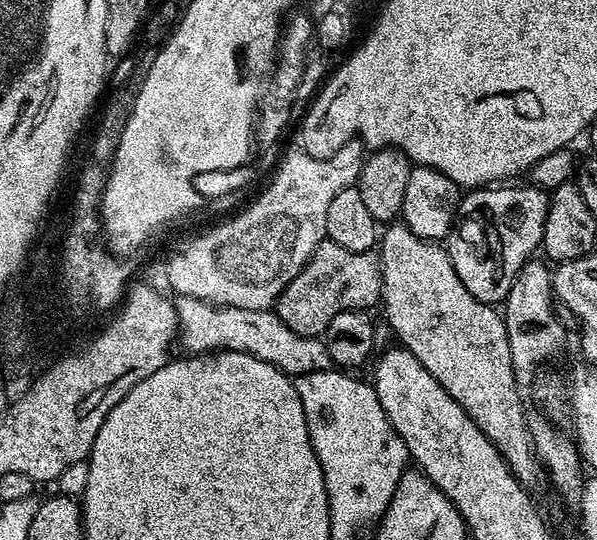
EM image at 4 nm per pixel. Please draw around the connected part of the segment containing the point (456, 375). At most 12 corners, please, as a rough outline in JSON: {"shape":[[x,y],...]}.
{"shape":[[392,224],[382,307],[525,488],[542,482],[503,313]]}

